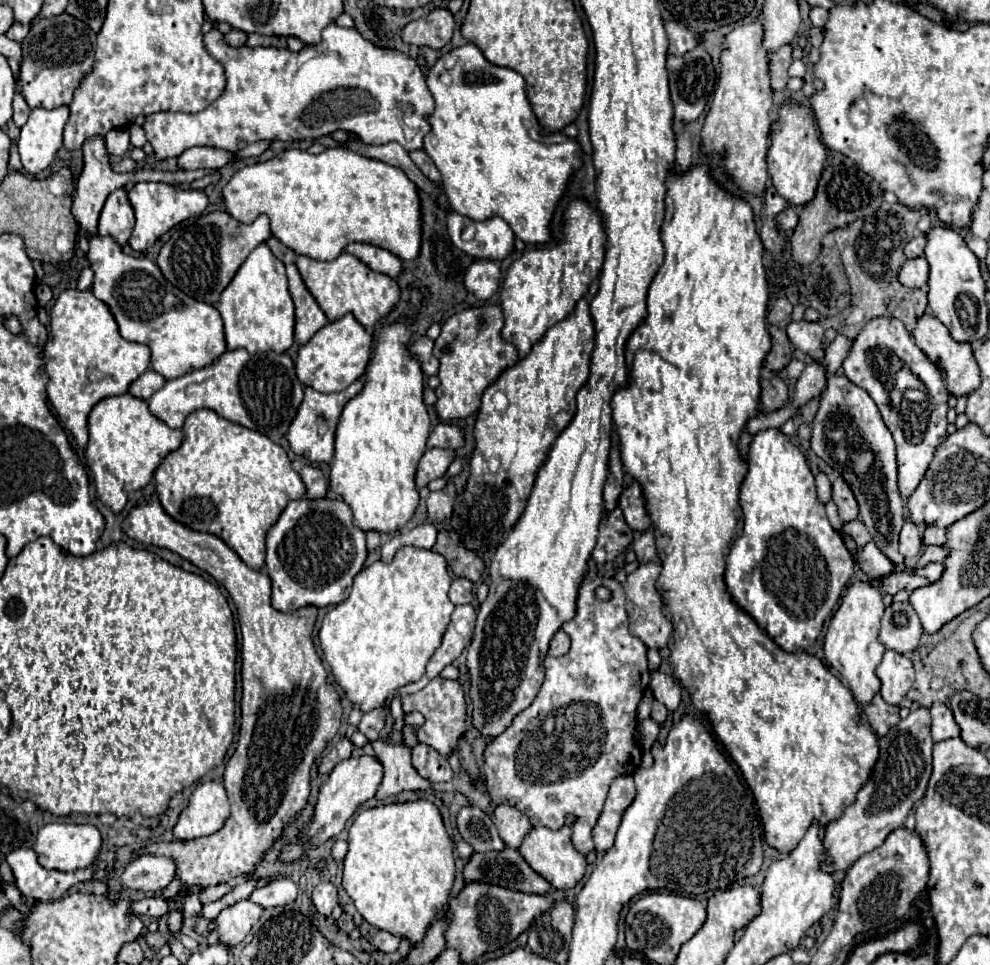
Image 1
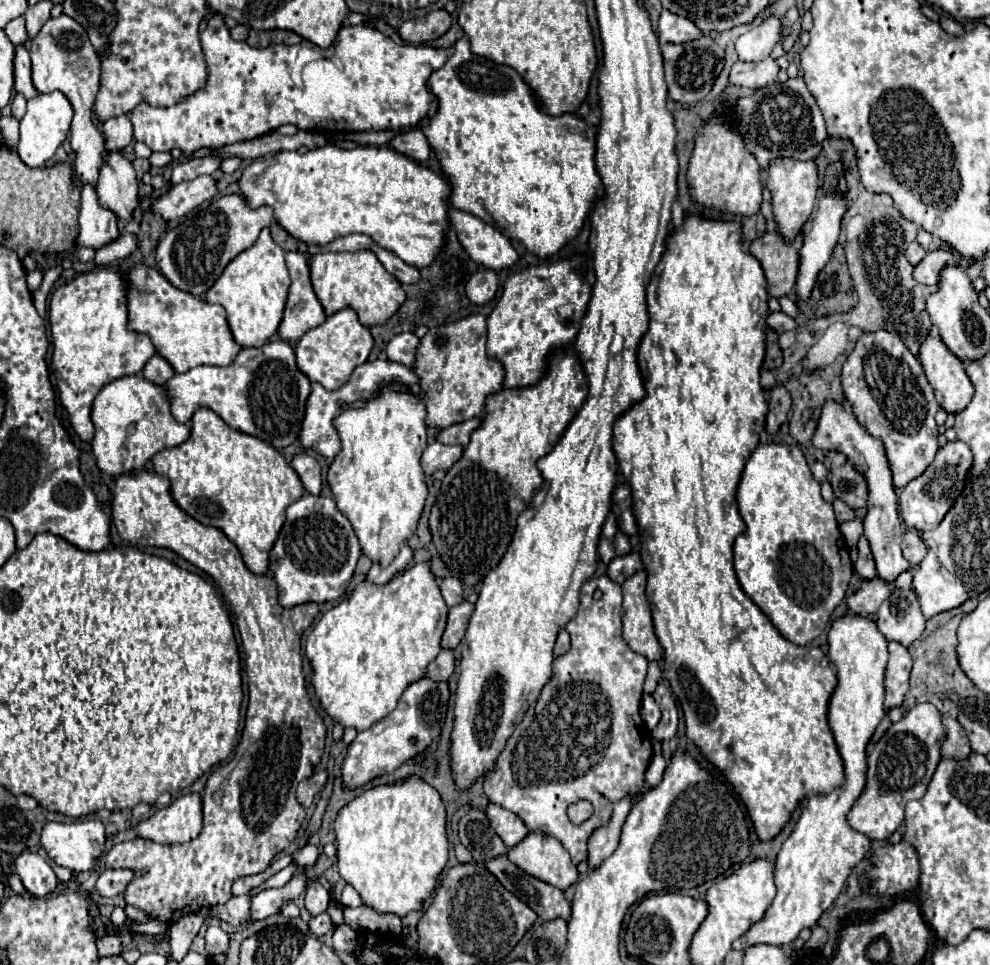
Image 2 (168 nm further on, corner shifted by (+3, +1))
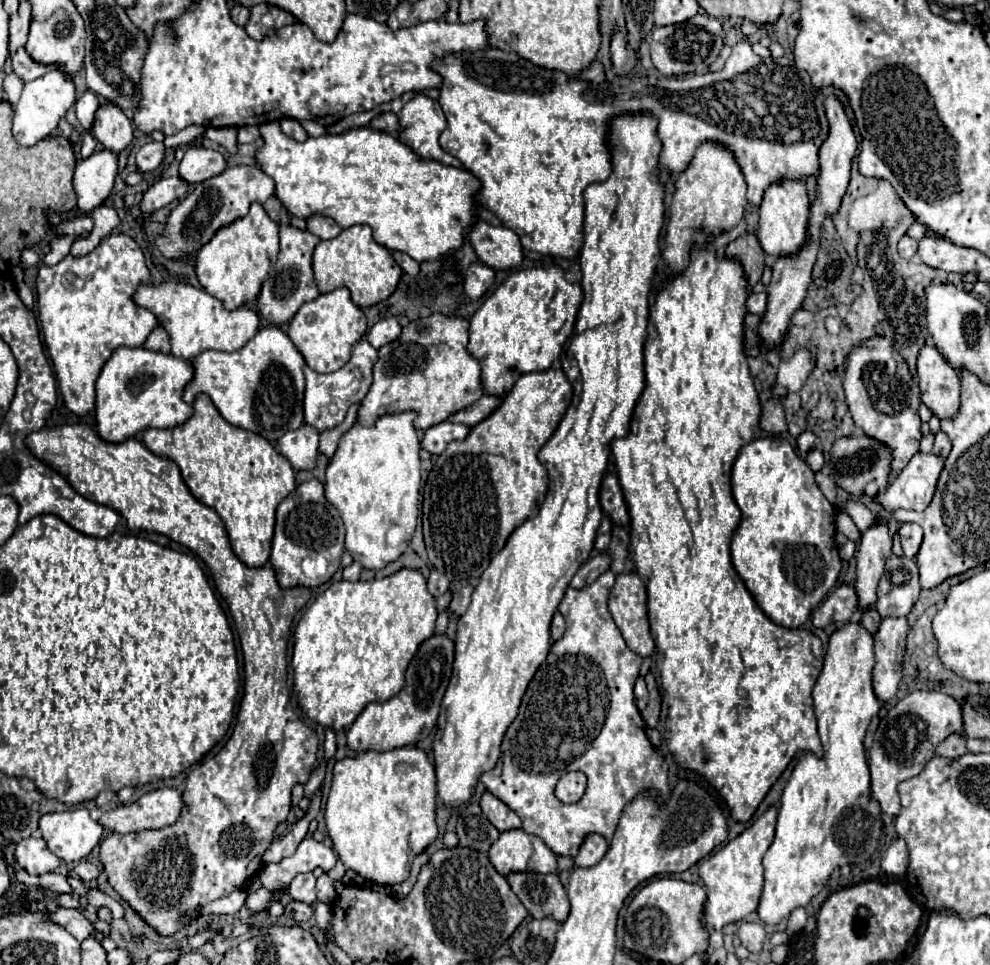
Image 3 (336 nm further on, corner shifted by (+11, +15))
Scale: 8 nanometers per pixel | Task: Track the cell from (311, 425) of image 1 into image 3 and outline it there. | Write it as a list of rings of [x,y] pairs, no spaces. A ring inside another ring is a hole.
[[[360,339],[354,347],[352,347],[352,357],[350,361],[334,371],[334,373],[328,373],[328,375],[320,375],[316,373],[314,369],[310,367],[304,367],[304,375],[306,375],[306,395],[304,395],[304,423],[314,427],[318,433],[324,433],[328,429],[334,429],[338,427],[344,417],[346,417],[346,411],[348,407],[354,401],[362,401],[364,395],[368,393],[370,385],[372,385],[372,369],[378,361],[378,351],[366,341],[366,339]],[[360,390],[360,391],[359,391]],[[358,394],[358,395],[357,395]],[[336,403],[336,413],[330,413],[330,405]]]

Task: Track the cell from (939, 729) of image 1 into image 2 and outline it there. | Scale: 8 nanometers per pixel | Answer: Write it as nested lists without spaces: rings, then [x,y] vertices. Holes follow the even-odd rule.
[[[944,717],[944,725],[946,725],[946,741],[942,745],[942,757],[966,759],[972,753],[966,731],[952,717]]]

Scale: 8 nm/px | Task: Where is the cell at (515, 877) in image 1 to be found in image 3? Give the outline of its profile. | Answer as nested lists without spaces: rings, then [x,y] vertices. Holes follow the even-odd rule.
[[[512,871],[506,875],[506,881],[534,919],[552,917],[562,923],[564,917],[568,917],[570,901],[556,873],[542,875]]]

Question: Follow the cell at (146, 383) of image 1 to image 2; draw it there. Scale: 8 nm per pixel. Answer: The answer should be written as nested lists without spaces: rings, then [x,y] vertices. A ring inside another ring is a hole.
[[[154,355],[154,357],[144,365],[142,375],[144,375],[146,379],[150,379],[150,381],[162,385],[162,383],[166,383],[166,381],[174,375],[174,369],[168,365],[168,361],[166,361],[164,357]],[[168,371],[170,371],[170,373],[168,373]]]

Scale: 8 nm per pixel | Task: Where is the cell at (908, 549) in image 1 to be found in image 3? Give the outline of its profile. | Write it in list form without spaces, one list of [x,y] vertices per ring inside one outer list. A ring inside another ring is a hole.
[[[902,523],[900,529],[898,529],[898,535],[900,535],[900,543],[902,543],[902,549],[904,549],[904,555],[908,559],[912,559],[918,553],[920,543],[922,543],[922,529],[920,529],[920,525],[916,525],[916,523]]]

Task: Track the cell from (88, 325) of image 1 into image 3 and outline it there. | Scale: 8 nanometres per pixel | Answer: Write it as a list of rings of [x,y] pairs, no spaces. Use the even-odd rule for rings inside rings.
[[[110,235],[90,255],[80,259],[68,255],[58,265],[38,271],[38,317],[44,341],[64,403],[78,417],[94,409],[94,383],[112,353],[120,347],[142,347],[158,325],[148,309],[132,301],[138,283],[150,283],[150,271],[140,247],[126,235]]]

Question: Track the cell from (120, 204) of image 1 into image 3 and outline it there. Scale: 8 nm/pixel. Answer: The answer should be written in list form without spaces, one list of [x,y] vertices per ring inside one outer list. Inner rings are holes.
[[[108,103],[96,111],[92,135],[102,145],[102,149],[112,151],[116,157],[130,145],[132,131],[134,127],[128,117],[120,111],[120,107]]]

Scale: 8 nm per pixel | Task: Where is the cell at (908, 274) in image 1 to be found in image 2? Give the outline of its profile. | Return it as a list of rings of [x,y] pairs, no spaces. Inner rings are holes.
[[[938,249],[938,251],[930,251],[916,267],[914,267],[914,279],[924,283],[924,285],[930,285],[930,287],[936,287],[938,281],[940,281],[940,271],[944,271],[944,267],[948,265],[958,265],[956,257],[950,253],[950,251],[944,251],[944,249]]]

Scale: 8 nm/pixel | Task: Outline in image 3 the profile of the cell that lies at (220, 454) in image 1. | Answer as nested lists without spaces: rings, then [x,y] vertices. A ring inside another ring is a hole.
[[[200,393],[194,399],[192,407],[194,407],[194,413],[186,423],[182,423],[174,429],[146,429],[142,433],[142,441],[154,455],[172,459],[180,467],[182,479],[188,485],[194,499],[212,507],[222,517],[236,557],[242,563],[246,563],[248,567],[262,567],[270,557],[276,507],[288,493],[292,493],[292,489],[296,489],[294,469],[292,469],[290,461],[286,457],[282,457],[264,437],[230,425],[218,413],[218,409],[212,405],[208,395]]]

